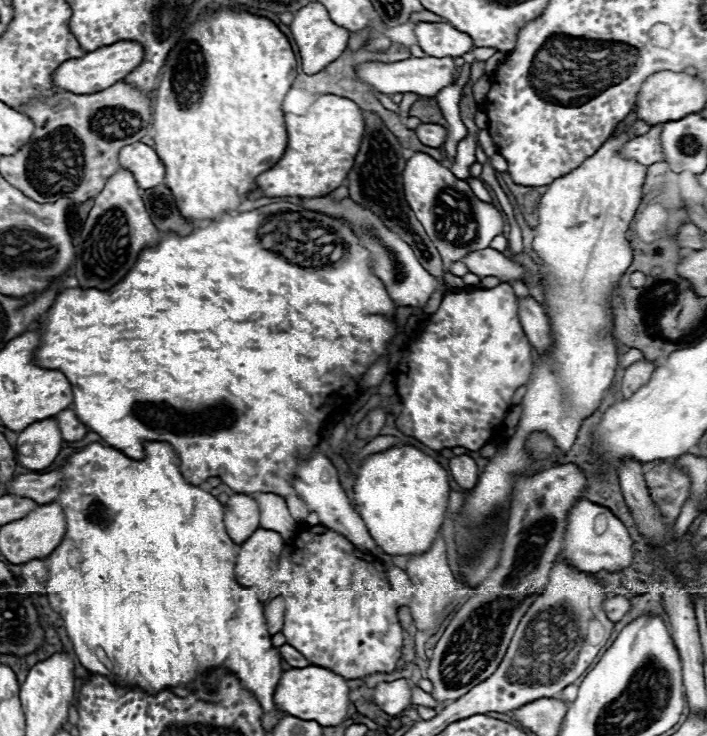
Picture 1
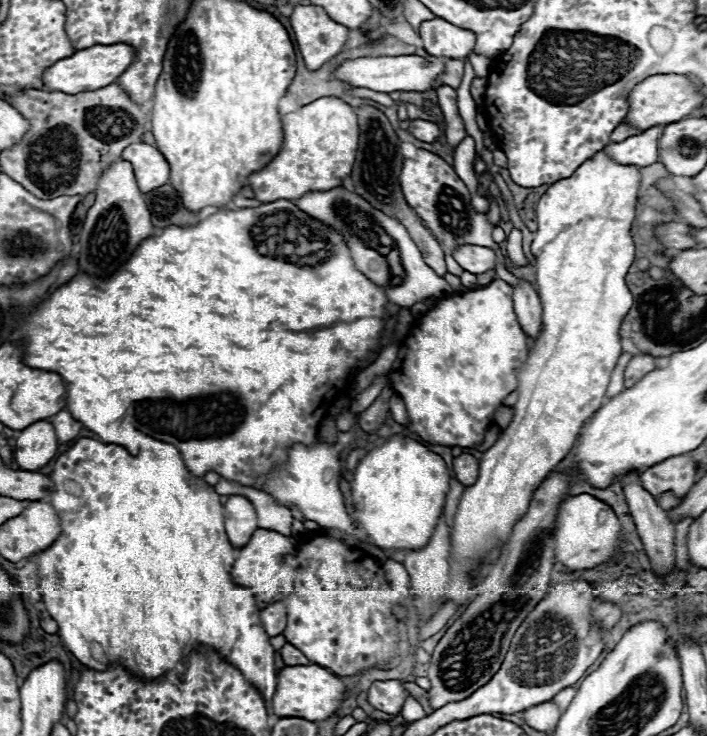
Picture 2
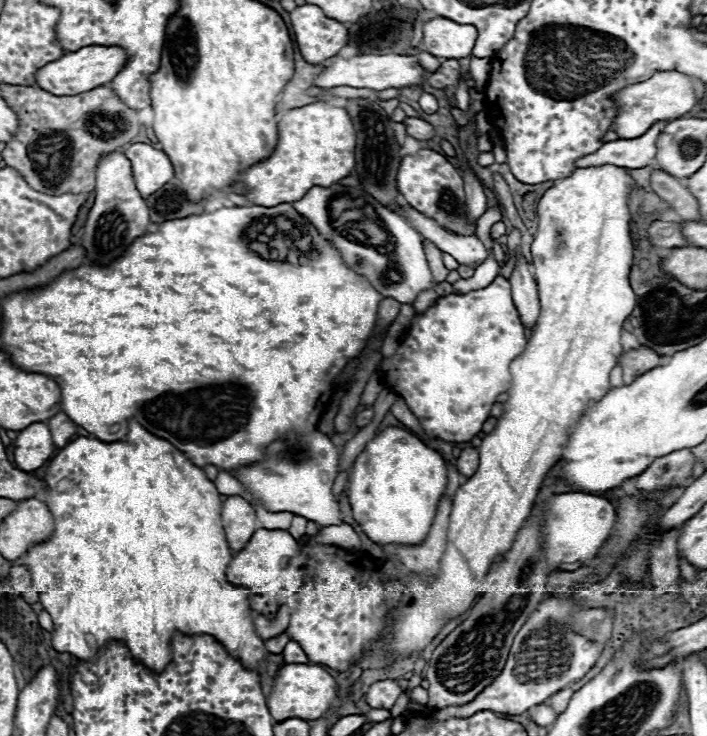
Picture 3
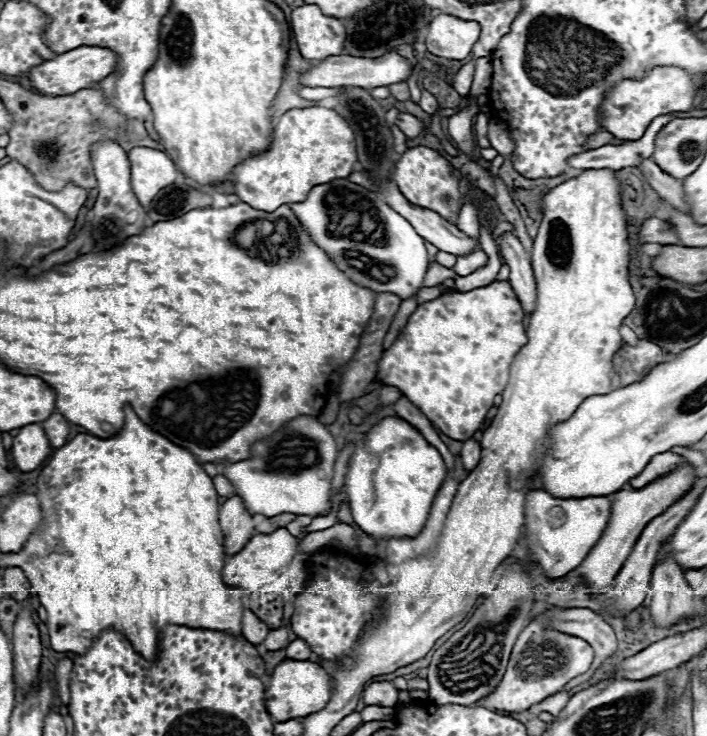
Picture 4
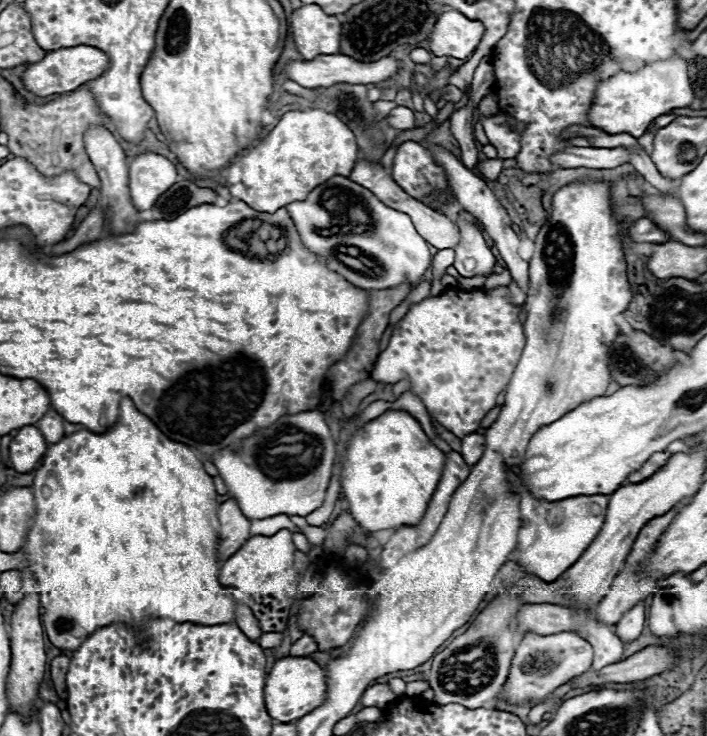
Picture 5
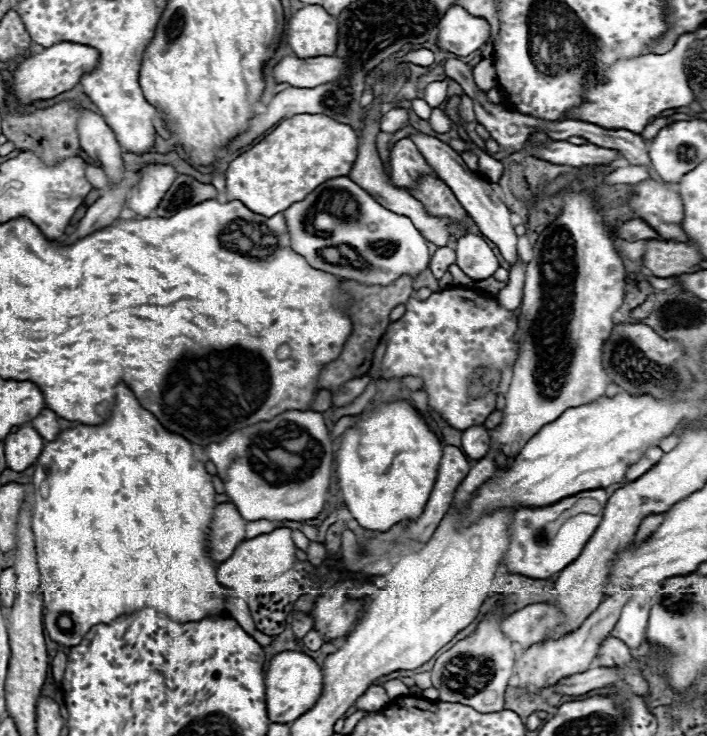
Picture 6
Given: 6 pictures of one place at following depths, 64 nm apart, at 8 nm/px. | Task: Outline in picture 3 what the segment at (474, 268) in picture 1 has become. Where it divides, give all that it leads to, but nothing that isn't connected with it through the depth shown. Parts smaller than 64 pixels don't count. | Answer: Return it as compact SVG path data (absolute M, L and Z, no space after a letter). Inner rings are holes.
M402 204L402 216L430 242L434 242L442 252L452 254L460 264L482 264L488 256L486 248L476 236L454 236L454 232L446 232L446 228L438 228L430 216L422 216L416 208Z

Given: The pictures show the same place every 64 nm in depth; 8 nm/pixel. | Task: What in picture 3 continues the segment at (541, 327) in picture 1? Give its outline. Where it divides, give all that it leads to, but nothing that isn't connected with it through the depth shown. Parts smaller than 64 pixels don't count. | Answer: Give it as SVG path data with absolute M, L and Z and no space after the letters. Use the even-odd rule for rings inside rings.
M518 254L518 262L512 270L512 276L508 278L512 284L512 298L520 312L520 318L524 326L532 328L538 314L540 314L540 302L538 302L538 290L536 280L530 274L530 264L522 254Z

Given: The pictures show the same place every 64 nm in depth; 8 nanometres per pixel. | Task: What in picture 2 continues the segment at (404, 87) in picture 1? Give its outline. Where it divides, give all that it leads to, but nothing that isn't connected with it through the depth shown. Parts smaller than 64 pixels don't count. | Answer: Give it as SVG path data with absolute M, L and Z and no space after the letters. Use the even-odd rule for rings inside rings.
M378 56L344 60L334 70L336 80L346 80L354 88L370 88L376 92L424 92L432 88L432 82L444 72L444 58L422 58L422 56Z

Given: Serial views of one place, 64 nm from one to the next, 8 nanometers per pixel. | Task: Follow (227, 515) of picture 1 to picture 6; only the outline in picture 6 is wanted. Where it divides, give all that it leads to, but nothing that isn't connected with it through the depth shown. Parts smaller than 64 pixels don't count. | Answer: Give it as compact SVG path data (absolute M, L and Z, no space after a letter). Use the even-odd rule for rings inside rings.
M218 504L214 508L214 518L208 530L208 552L214 562L228 560L234 548L246 538L244 536L246 520L238 514L234 504Z

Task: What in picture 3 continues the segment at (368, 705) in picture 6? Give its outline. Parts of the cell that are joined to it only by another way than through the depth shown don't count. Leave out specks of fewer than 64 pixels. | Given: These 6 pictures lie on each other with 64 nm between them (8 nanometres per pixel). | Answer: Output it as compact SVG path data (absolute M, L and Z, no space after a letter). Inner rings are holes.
M380 680L368 688L366 702L372 708L388 708L390 710L400 694L402 694L402 688L396 684L396 680Z

